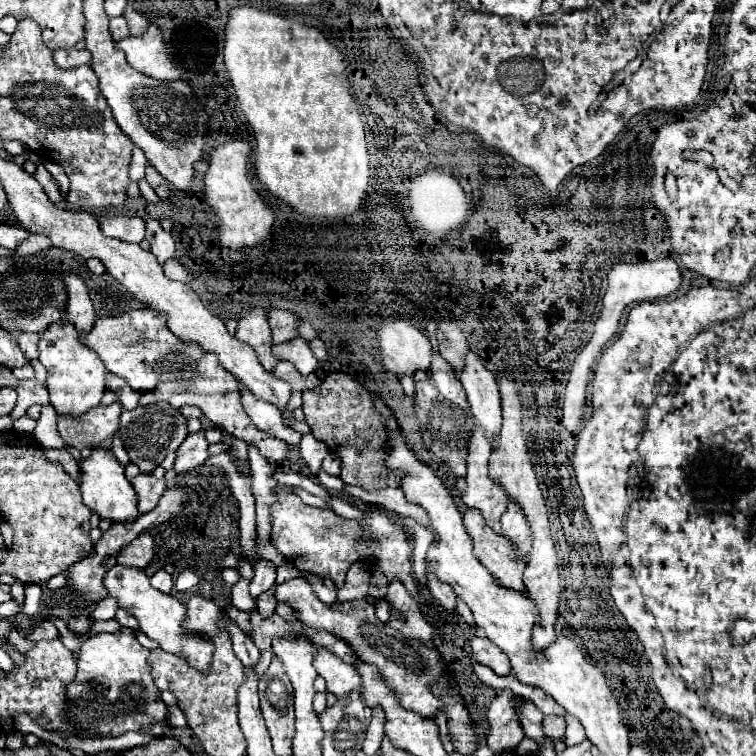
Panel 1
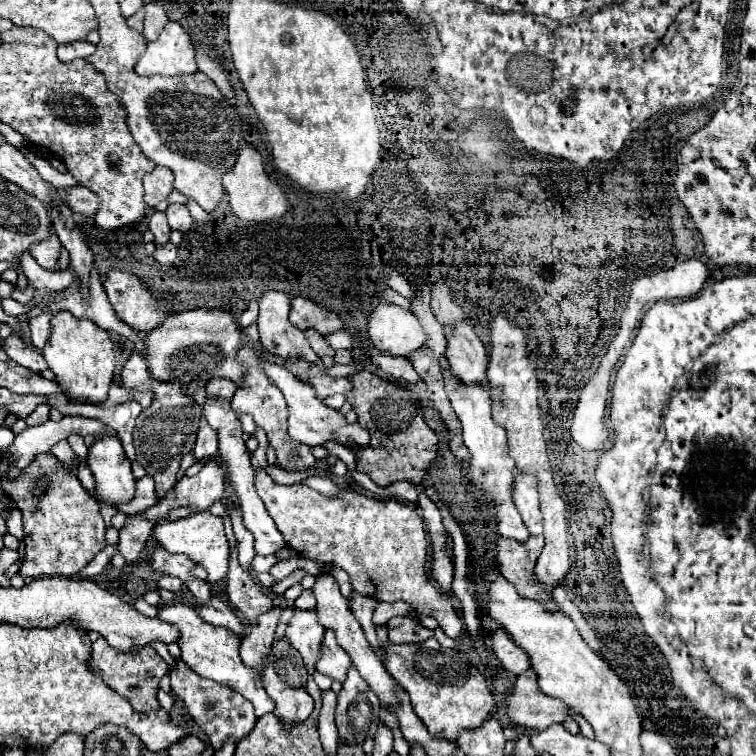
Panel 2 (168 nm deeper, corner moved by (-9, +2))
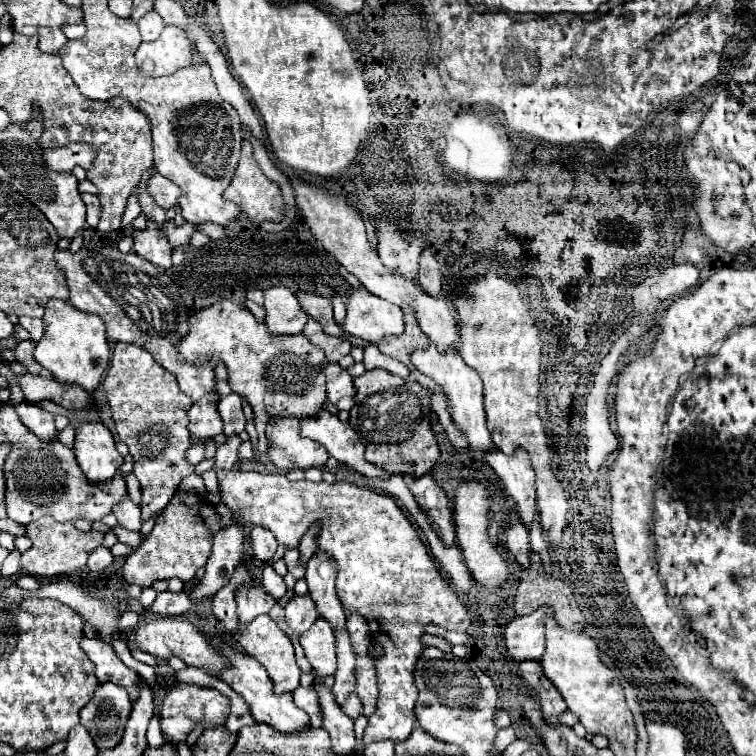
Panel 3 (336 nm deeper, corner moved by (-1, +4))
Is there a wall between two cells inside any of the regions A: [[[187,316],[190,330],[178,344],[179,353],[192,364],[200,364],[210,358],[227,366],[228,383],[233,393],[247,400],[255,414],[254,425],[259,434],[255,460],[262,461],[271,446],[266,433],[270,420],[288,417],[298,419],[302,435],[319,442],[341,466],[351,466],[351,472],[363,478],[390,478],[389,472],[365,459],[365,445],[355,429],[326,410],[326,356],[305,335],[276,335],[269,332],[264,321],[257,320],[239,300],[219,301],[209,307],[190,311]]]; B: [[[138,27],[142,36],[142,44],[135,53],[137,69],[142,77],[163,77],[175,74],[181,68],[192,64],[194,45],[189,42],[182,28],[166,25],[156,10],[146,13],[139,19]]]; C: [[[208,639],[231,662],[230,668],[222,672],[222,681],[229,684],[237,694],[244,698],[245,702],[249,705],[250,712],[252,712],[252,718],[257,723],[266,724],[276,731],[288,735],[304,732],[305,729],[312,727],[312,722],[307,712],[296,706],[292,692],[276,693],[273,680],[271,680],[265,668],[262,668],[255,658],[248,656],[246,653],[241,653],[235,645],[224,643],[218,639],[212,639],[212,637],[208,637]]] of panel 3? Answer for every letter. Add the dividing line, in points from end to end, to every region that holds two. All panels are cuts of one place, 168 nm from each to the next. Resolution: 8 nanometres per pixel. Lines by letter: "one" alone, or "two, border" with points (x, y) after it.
A: two, border (325, 410), (315, 418), (303, 418), (300, 421)
B: two, border (165, 24), (155, 39), (142, 41)
C: one

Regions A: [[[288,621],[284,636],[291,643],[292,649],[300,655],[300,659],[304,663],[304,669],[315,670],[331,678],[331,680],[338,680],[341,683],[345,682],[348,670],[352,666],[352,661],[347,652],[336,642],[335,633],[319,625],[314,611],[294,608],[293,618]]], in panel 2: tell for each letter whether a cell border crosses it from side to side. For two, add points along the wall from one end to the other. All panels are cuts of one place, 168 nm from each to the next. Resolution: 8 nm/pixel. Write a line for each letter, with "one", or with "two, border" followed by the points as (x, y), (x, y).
A: two, border (326, 629), (322, 638), (321, 653), (314, 664), (316, 670)

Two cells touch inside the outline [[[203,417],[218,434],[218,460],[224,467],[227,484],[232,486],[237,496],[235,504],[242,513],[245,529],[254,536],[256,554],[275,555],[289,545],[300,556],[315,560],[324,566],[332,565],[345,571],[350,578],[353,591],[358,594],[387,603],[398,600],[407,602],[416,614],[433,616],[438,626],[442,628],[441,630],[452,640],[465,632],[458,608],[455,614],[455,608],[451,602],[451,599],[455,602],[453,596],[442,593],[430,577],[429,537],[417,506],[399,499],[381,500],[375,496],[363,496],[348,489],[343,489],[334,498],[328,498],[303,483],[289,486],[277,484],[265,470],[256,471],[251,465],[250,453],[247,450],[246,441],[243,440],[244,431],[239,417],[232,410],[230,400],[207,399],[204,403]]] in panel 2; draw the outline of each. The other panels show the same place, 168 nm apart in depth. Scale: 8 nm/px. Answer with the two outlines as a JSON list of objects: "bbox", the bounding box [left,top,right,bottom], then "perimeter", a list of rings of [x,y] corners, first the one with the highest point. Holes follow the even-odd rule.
[{"bbox":[203,399,286,556],"perimeter":[[[207,399],[204,403],[203,417],[208,425],[218,434],[218,460],[224,467],[227,484],[231,485],[237,496],[236,505],[242,513],[242,521],[245,529],[254,536],[254,549],[256,554],[262,556],[275,555],[286,546],[283,535],[276,529],[275,521],[267,513],[263,501],[257,495],[254,486],[254,474],[256,470],[250,462],[250,453],[247,450],[246,441],[243,440],[244,431],[239,417],[232,410],[230,400]]]},{"bbox":[254,469,465,640],"perimeter":[[[262,469],[254,474],[254,486],[267,513],[272,521],[275,521],[276,529],[279,529],[279,533],[283,535],[286,545],[293,548],[300,556],[315,560],[324,566],[339,567],[348,574],[353,591],[358,594],[387,603],[402,600],[412,606],[416,614],[433,616],[441,630],[452,640],[465,632],[458,608],[455,614],[455,608],[451,602],[451,599],[455,602],[453,596],[442,593],[430,577],[429,537],[417,506],[399,499],[381,500],[375,496],[363,496],[348,489],[343,489],[334,498],[328,498],[303,483],[289,486],[277,484]]]}]

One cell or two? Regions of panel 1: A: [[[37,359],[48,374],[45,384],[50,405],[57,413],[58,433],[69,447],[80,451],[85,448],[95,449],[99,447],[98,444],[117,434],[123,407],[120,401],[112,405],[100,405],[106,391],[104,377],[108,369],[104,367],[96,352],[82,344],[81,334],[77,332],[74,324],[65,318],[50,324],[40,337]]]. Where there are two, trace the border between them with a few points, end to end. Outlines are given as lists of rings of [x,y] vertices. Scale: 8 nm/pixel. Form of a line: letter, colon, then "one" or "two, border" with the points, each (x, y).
A: two, border (99, 405), (95, 405), (80, 415), (57, 415)

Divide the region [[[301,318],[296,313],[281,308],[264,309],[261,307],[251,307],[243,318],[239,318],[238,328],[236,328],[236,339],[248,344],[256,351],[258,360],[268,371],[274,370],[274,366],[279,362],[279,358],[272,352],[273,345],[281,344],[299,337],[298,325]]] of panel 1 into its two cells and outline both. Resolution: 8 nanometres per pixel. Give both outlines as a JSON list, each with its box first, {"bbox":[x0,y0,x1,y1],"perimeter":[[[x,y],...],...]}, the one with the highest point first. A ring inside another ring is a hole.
[{"bbox":[236,307,279,371],"perimeter":[[[251,307],[243,318],[239,318],[236,339],[248,344],[256,351],[258,360],[268,371],[274,370],[279,358],[272,352],[273,339],[269,323],[269,311]]]},{"bbox":[268,308,301,345],"perimeter":[[[281,308],[269,309],[268,311],[273,345],[299,337],[298,325],[301,318],[296,313]]]}]

